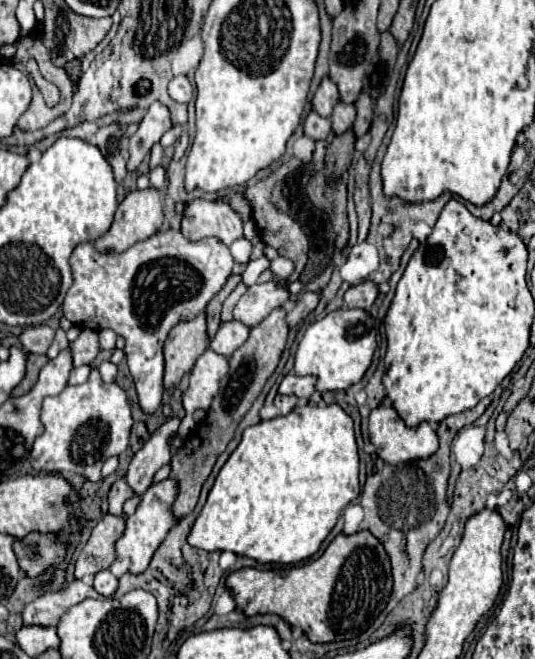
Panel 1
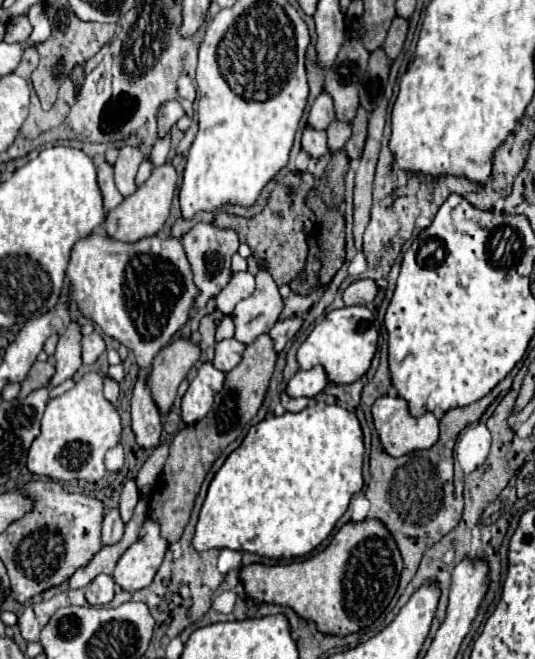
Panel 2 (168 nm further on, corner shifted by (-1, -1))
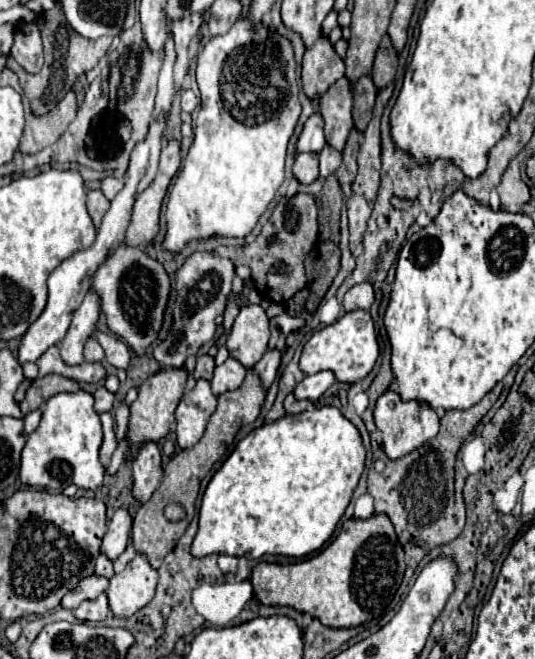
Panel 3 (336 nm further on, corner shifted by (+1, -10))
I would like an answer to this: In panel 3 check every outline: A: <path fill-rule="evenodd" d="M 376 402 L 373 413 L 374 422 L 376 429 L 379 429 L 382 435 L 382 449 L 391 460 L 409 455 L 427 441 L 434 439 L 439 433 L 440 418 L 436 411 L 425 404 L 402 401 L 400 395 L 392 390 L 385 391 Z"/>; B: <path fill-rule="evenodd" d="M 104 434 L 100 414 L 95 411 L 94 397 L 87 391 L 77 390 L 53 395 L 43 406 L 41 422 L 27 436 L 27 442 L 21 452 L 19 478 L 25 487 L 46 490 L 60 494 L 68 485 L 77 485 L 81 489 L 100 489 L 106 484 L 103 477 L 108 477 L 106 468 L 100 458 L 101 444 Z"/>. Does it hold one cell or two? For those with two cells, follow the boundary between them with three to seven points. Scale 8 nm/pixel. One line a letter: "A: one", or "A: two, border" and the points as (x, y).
A: one
B: one

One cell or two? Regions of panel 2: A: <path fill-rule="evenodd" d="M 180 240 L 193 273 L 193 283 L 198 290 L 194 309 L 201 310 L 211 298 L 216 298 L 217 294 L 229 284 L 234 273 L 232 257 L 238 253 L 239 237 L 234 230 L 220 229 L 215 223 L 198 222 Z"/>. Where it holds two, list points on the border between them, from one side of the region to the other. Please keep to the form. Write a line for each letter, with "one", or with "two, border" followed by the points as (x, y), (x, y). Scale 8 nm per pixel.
A: one

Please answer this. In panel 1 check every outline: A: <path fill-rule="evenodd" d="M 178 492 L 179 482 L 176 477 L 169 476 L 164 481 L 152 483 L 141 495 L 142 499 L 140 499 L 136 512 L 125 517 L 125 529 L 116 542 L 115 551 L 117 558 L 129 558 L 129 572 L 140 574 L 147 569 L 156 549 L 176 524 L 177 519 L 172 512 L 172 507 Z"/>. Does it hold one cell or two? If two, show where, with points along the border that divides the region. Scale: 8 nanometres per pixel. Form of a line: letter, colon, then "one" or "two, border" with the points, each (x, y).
A: one

